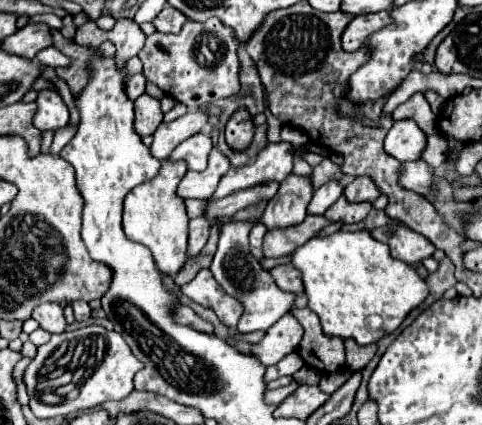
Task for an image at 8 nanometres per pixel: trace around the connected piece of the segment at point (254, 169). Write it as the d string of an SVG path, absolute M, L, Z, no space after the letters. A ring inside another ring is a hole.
M268 143L258 157L238 169L230 169L222 179L220 185L212 195L214 198L226 197L230 193L256 187L256 185L266 185L270 181L282 183L284 177L292 173L292 145L290 143Z

